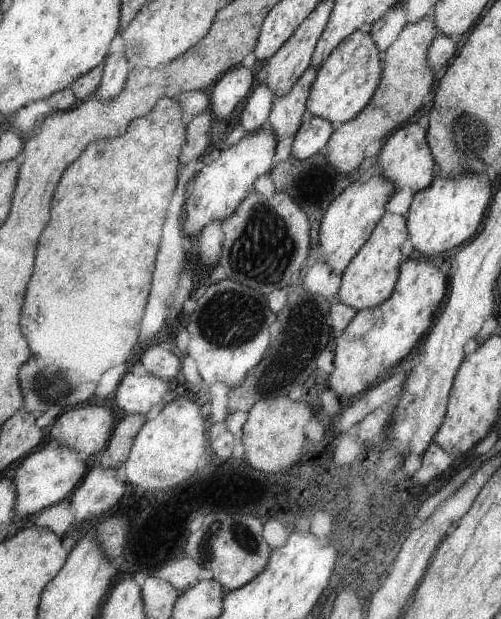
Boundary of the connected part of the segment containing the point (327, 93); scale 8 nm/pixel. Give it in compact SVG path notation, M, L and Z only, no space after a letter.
M357 30L347 37L317 71L307 98L307 109L333 123L345 123L359 116L372 101L383 77L381 51L367 31Z

